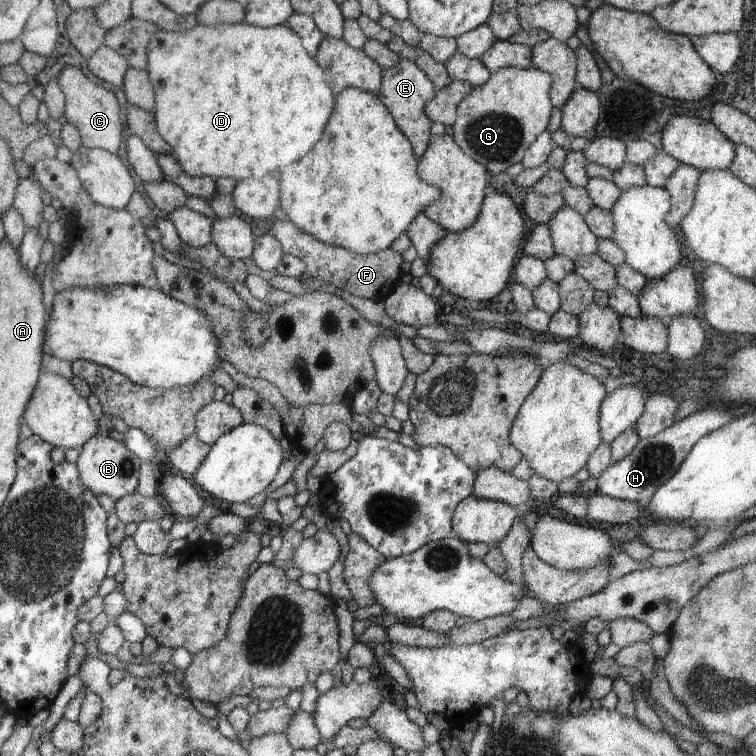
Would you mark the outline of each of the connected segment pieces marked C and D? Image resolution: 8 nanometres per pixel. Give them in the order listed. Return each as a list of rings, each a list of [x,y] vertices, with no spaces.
[[[68,65],[57,74],[57,83],[65,96],[64,116],[80,133],[81,146],[116,152],[120,146],[120,106],[116,96],[104,86],[90,82],[80,68]]]
[[[244,22],[210,26],[198,23],[196,27],[186,32],[158,29],[149,44],[147,54],[148,67],[145,68],[145,71],[149,73],[153,84],[155,108],[152,113],[157,123],[158,132],[169,143],[172,154],[190,176],[212,177],[213,179],[232,177],[237,181],[251,178],[261,179],[264,175],[278,174],[280,171],[278,168],[282,164],[290,166],[290,164],[298,164],[300,160],[306,160],[306,156],[310,156],[310,152],[314,152],[314,148],[318,148],[318,144],[322,144],[322,140],[324,140],[324,148],[328,152],[324,126],[328,124],[332,110],[336,106],[336,93],[331,88],[331,84],[328,84],[328,76],[318,61],[306,52],[300,37],[289,25],[259,27]]]

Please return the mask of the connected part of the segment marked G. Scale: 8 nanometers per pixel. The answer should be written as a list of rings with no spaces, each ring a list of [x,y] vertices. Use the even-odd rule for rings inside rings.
[[[504,67],[458,103],[452,134],[460,148],[481,162],[495,175],[512,164],[521,162],[528,148],[548,128],[553,101],[550,90],[553,80],[542,69]]]

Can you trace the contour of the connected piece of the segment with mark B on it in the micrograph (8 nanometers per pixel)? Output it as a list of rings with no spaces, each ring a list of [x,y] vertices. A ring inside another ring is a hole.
[[[96,434],[80,447],[77,468],[81,469],[81,481],[95,495],[106,494],[117,501],[123,496],[132,494],[139,483],[138,469],[141,467],[141,457],[130,452],[122,441],[112,439],[108,434]]]

